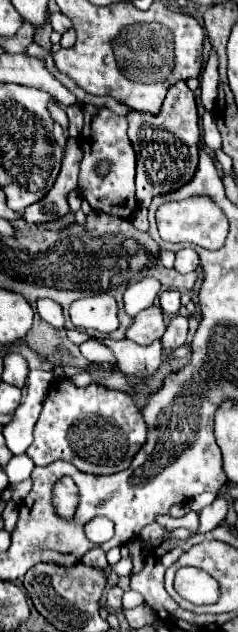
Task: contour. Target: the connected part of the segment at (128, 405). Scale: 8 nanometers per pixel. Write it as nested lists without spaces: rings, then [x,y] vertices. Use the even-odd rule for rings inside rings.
[[[55,378],[33,428],[33,444],[27,448],[27,456],[35,466],[65,460],[87,474],[111,475],[129,468],[145,442],[147,424],[129,394],[97,384],[77,388],[69,378]]]

